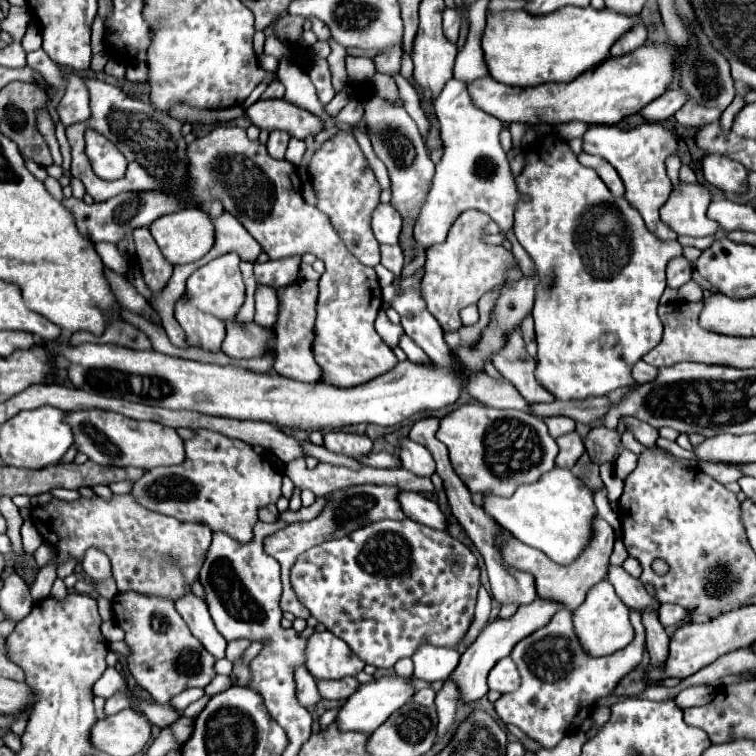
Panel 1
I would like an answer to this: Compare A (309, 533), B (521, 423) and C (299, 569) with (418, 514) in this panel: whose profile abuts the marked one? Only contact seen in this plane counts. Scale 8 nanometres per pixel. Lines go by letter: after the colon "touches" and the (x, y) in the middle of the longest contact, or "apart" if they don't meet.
A: touches (400, 505)
B: apart
C: touches (425, 524)

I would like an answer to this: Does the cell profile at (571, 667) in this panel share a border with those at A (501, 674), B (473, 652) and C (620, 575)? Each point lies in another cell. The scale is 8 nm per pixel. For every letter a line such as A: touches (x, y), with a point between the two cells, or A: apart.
A: touches (518, 674)
B: touches (533, 632)
C: touches (635, 610)

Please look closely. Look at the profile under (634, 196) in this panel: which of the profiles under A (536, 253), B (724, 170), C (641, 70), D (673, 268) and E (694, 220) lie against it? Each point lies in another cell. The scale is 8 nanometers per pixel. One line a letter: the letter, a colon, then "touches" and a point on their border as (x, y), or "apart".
A: touches (644, 222)
B: apart
C: touches (602, 124)
D: apart
E: touches (662, 220)

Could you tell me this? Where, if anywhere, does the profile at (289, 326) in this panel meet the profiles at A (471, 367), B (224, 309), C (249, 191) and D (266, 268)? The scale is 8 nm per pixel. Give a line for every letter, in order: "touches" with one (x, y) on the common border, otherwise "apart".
A: touches (295, 378)
B: apart
C: touches (314, 332)
D: touches (288, 285)

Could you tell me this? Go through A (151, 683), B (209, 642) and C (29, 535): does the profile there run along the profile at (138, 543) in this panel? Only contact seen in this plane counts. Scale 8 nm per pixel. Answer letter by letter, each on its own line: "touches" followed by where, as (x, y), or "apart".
A: touches (147, 595)
B: touches (182, 596)
C: touches (36, 529)

